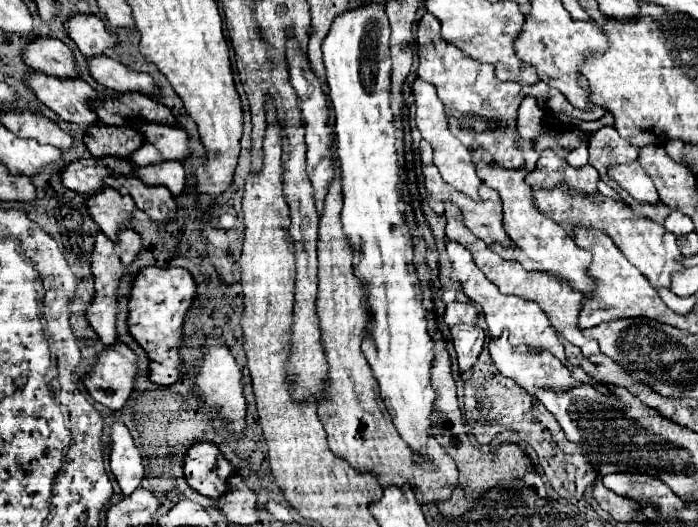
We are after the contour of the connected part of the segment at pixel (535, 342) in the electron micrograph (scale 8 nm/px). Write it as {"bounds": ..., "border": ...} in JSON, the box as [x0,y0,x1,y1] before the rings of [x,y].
{"bounds":[445,238,585,376],"border":[[[445,238],[445,248],[447,248],[447,256],[449,256],[451,264],[453,264],[453,270],[451,270],[453,282],[459,282],[461,288],[463,288],[463,292],[465,292],[465,296],[467,296],[471,302],[475,302],[475,304],[481,306],[481,312],[483,312],[483,316],[485,316],[485,320],[487,320],[487,326],[489,326],[489,332],[491,332],[493,338],[499,336],[499,334],[503,332],[503,328],[507,328],[507,330],[509,330],[509,342],[511,342],[511,344],[527,342],[527,346],[531,346],[531,348],[549,350],[555,358],[559,358],[559,360],[571,370],[571,374],[581,374],[581,376],[585,374],[583,370],[579,370],[579,368],[575,368],[575,366],[571,366],[571,364],[567,362],[565,352],[563,352],[563,344],[559,342],[555,328],[551,326],[547,314],[543,314],[543,310],[541,310],[539,306],[535,306],[535,302],[523,300],[523,298],[519,298],[519,296],[505,296],[505,294],[501,294],[501,292],[493,286],[493,282],[489,282],[489,280],[485,278],[485,274],[475,266],[473,256],[471,256],[469,250],[465,250],[461,244],[451,242],[451,240]]]}

